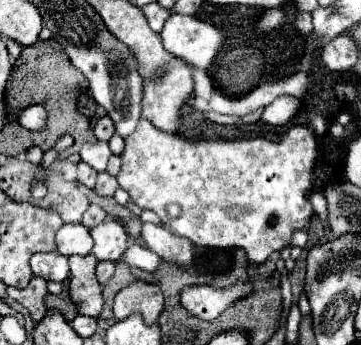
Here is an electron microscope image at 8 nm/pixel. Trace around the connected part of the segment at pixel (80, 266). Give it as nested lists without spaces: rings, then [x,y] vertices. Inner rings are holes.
[[[70,256],[70,300],[76,304],[78,314],[96,318],[102,312],[102,286],[96,280],[96,258]]]

